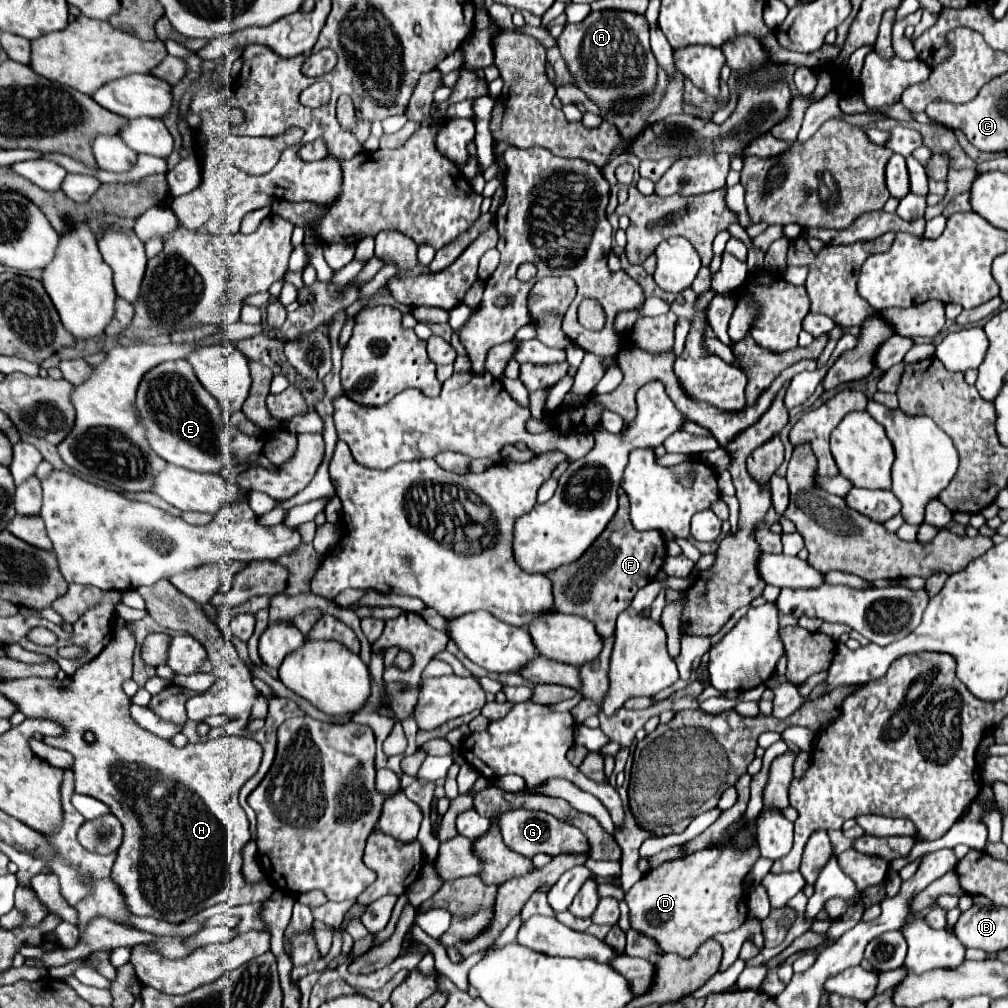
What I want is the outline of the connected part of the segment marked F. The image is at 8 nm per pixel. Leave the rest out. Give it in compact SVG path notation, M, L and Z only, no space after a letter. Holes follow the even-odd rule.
M620 493L618 497L618 511L608 523L608 527L602 531L600 539L588 547L588 551L554 571L548 571L546 577L552 581L552 595L556 611L580 615L594 623L596 633L600 637L610 637L616 627L616 617L632 603L638 589L654 581L656 573L664 565L666 557L666 543L660 531L636 531L628 517L628 497L626 493ZM580 571L602 571L596 575L594 583L592 577L580 581Z

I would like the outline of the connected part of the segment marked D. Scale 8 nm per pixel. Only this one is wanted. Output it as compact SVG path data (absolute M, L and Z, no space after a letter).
M754 841L746 851L726 845L696 851L684 859L664 861L624 893L630 909L630 927L652 937L664 953L678 953L690 959L716 933L728 933L744 923L748 907L742 883L758 857L760 851Z

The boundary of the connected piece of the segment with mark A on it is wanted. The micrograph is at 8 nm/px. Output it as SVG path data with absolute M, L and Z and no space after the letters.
M618 9L592 11L584 21L564 27L558 37L558 49L578 87L600 109L612 111L618 103L654 91L658 63L648 43L648 21L644 15Z

